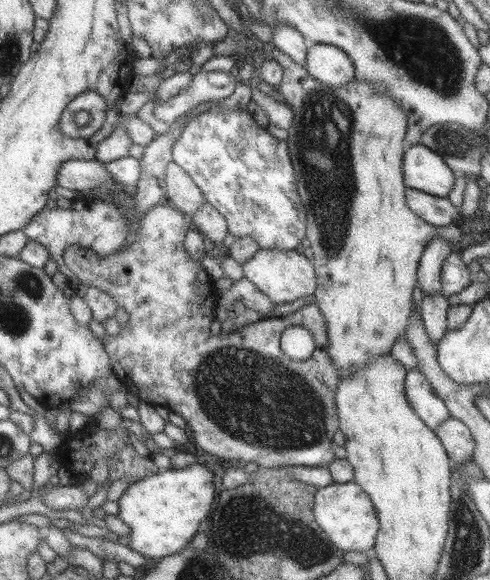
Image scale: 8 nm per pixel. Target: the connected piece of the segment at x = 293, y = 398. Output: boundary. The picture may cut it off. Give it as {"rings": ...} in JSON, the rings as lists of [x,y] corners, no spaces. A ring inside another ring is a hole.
{"rings":[[[160,202],[137,220],[139,240],[121,250],[108,256],[98,256],[79,245],[64,250],[63,264],[74,276],[83,284],[106,292],[129,315],[127,324],[114,338],[105,334],[102,340],[113,377],[124,391],[133,393],[141,402],[179,414],[196,445],[220,460],[254,463],[267,469],[327,467],[334,460],[332,436],[338,429],[334,395],[339,375],[327,355],[327,327],[321,311],[315,303],[305,304],[285,318],[267,316],[237,331],[211,335],[209,327],[215,320],[217,306],[214,280],[200,263],[187,256],[182,246],[191,220],[189,215]],[[289,326],[301,326],[312,335],[315,350],[308,360],[295,361],[281,351],[278,338]]]}

